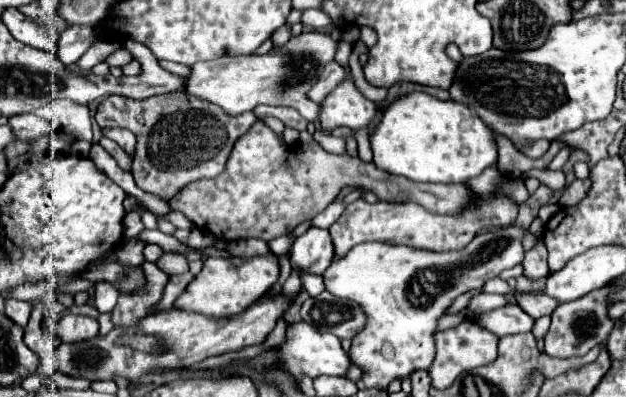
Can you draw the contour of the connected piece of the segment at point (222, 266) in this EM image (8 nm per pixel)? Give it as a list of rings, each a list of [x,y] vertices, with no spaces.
[[[275,254],[255,256],[255,258],[207,258],[203,262],[203,270],[189,282],[183,294],[175,300],[175,308],[199,312],[211,318],[231,318],[235,314],[245,312],[249,304],[261,298],[277,280],[279,264]]]

